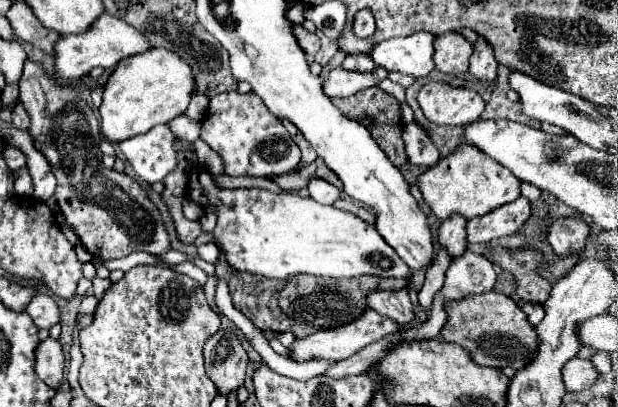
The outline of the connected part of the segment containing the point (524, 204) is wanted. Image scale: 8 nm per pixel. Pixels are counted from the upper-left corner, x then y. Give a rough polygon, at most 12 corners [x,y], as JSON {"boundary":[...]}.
{"boundary":[[528,198],[468,220],[468,242],[514,234],[530,216]]}

